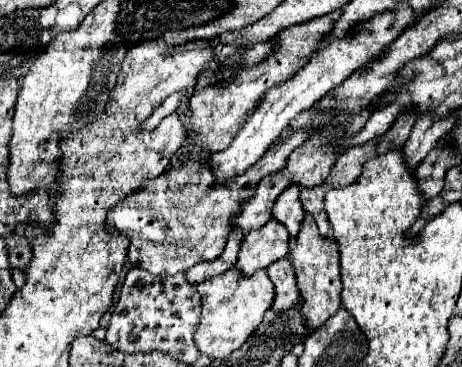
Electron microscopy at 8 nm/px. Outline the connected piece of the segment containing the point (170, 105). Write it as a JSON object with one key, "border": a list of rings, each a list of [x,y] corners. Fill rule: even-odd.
{"border":[[[174,93],[174,95],[170,95],[170,97],[166,97],[164,103],[162,103],[162,105],[152,113],[152,117],[144,123],[144,129],[154,129],[166,115],[170,115],[170,113],[176,111],[176,107],[180,105],[182,99],[184,99],[184,93]]]}

